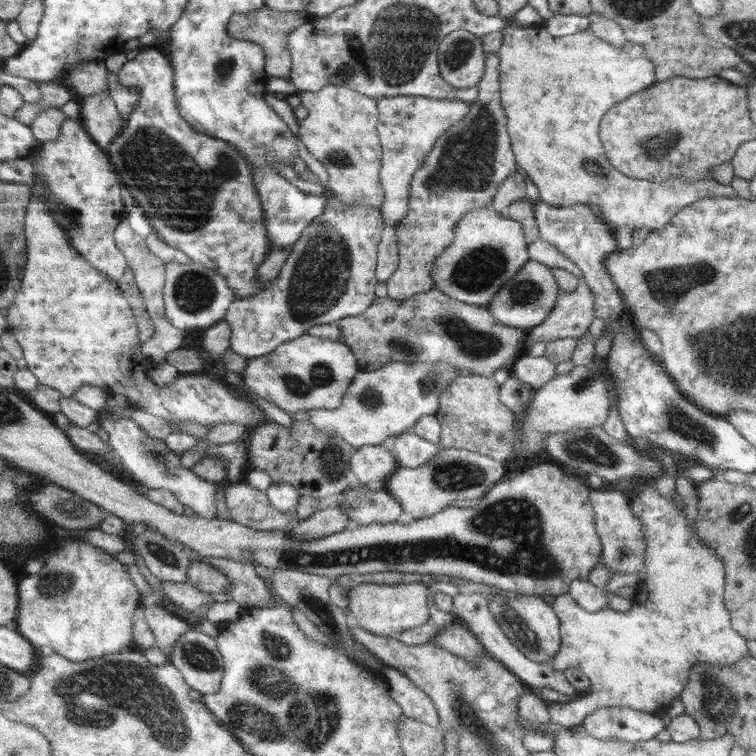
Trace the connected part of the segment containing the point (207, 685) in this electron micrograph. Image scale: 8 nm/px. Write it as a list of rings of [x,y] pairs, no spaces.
[[[191,628],[174,641],[168,662],[178,668],[191,689],[204,696],[220,690],[223,658],[211,636]]]

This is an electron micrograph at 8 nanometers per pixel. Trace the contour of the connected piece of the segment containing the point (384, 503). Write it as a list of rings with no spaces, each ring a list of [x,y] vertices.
[[[360,484],[356,489],[342,493],[344,499],[338,506],[349,512],[350,518],[358,524],[397,523],[405,512],[388,492],[380,492],[377,484]]]

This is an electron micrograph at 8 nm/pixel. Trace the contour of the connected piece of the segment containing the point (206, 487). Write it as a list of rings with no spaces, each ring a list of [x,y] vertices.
[[[104,410],[100,412],[95,428],[105,437],[112,452],[117,456],[118,463],[132,483],[143,484],[147,489],[168,490],[183,506],[190,507],[195,515],[202,516],[207,520],[218,518],[214,504],[214,494],[219,490],[216,483],[205,482],[198,477],[198,474],[194,474],[191,468],[182,467],[180,454],[170,450],[164,440],[146,436],[140,430],[140,426],[131,418],[112,420],[112,413]]]

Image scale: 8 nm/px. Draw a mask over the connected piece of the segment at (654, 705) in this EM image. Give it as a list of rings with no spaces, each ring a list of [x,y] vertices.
[[[650,486],[649,488],[644,488],[642,494],[634,498],[630,502],[633,512],[636,514],[637,518],[643,523],[644,535],[648,537],[647,543],[647,558],[646,558],[646,568],[644,568],[644,573],[640,578],[642,584],[637,584],[636,586],[636,600],[634,600],[630,610],[624,613],[615,612],[615,610],[604,608],[597,612],[591,612],[584,610],[581,606],[576,604],[576,601],[568,594],[562,594],[556,596],[554,604],[552,604],[553,612],[559,619],[559,633],[561,638],[560,647],[558,651],[554,654],[554,658],[551,660],[554,670],[560,670],[563,672],[566,668],[578,668],[581,670],[590,680],[590,694],[584,697],[578,697],[576,699],[568,700],[567,702],[547,702],[548,712],[550,715],[551,722],[558,724],[558,726],[578,726],[582,724],[582,721],[586,718],[586,715],[592,713],[600,707],[628,707],[629,709],[644,711],[647,713],[656,714],[658,711],[666,708],[674,698],[681,696],[684,686],[688,684],[690,669],[696,664],[696,662],[708,662],[708,664],[714,664],[714,666],[724,666],[738,662],[740,658],[744,658],[748,655],[746,639],[740,636],[738,632],[731,628],[731,617],[724,606],[723,594],[725,592],[725,566],[722,566],[718,556],[703,543],[699,542],[698,534],[696,530],[690,529],[688,527],[687,521],[684,516],[684,506],[680,508],[676,504],[675,500],[670,503],[666,498],[662,498],[660,494],[656,491],[655,486]]]

